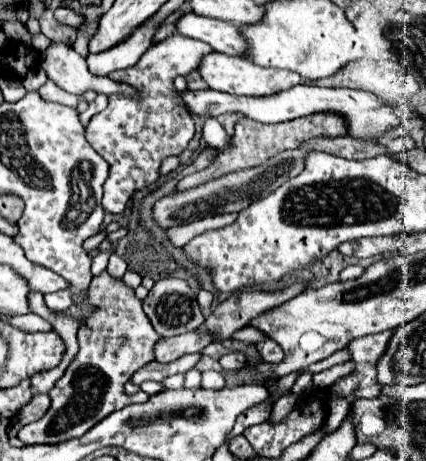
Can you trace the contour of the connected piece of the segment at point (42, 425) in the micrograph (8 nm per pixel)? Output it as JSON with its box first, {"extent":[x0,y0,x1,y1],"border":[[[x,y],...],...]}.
{"extent":[18,270,160,445],"border":[[[104,270],[100,276],[92,278],[88,302],[96,306],[96,312],[88,318],[84,318],[76,306],[64,312],[80,318],[82,322],[78,330],[80,352],[50,390],[52,404],[44,418],[20,428],[18,440],[26,445],[60,444],[78,438],[114,410],[148,400],[144,392],[128,396],[124,390],[124,384],[130,380],[130,376],[154,360],[154,346],[160,340],[158,332],[154,332],[150,320],[146,320],[146,314],[142,312],[142,302],[134,296],[134,288],[126,286],[120,278],[114,278]]]}

